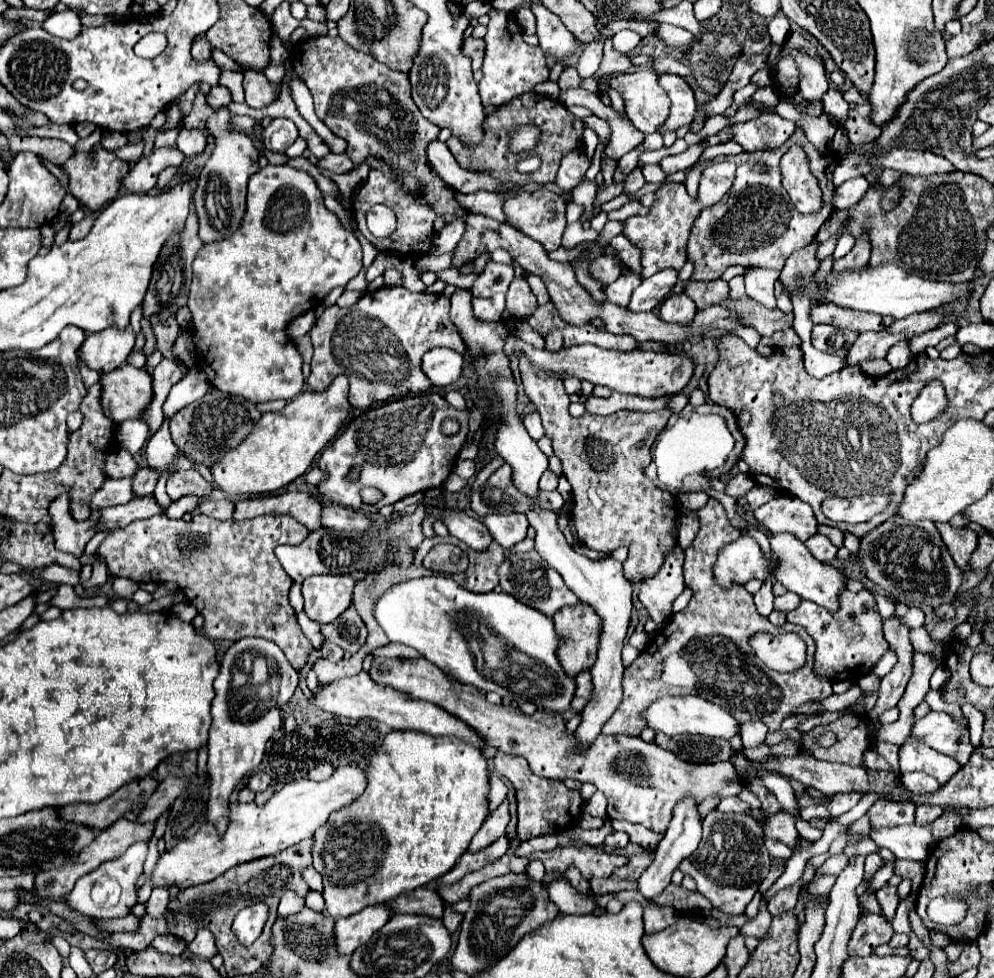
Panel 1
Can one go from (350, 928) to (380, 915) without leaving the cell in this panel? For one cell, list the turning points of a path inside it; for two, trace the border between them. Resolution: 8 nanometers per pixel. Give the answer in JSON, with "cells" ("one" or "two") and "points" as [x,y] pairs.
{"cells":"one","points":[[351,932]]}

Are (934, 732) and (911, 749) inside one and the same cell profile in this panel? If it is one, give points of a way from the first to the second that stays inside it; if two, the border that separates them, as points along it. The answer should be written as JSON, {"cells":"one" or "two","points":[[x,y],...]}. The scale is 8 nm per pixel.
{"cells":"two","points":[[912,736],[919,739],[920,742],[925,742],[929,747],[933,747],[933,749],[949,755],[949,757],[953,757],[962,766]]}

